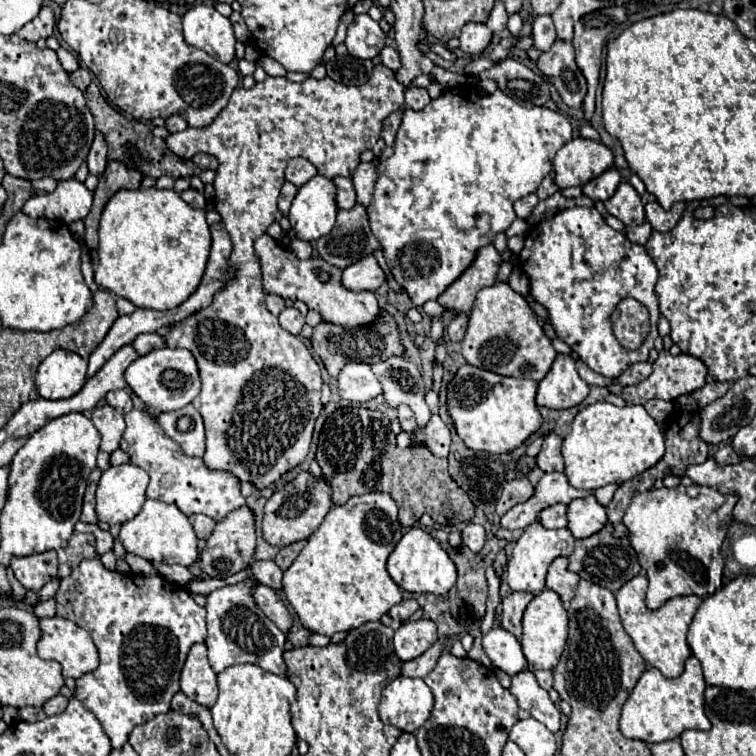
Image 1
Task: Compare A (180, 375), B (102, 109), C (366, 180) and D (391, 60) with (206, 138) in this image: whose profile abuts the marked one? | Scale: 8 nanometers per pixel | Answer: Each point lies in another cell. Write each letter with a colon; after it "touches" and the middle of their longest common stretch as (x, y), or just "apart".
A: touches (197, 366)
B: touches (175, 153)
C: touches (355, 168)
D: touches (388, 67)

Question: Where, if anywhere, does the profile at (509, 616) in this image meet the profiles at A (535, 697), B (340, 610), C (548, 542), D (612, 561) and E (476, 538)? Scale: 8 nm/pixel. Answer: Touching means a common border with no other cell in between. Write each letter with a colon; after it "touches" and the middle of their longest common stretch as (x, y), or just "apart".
A: apart
B: apart
C: touches (523, 591)
D: apart
E: apart

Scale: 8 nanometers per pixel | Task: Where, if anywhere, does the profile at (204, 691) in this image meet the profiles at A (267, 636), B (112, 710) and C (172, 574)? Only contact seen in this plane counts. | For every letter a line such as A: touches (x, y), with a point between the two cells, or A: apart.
A: touches (208, 661)
B: touches (184, 663)
C: apart

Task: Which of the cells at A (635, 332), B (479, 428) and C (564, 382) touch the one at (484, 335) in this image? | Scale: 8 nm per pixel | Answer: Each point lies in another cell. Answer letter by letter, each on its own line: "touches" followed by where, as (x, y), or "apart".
A: apart
B: touches (501, 374)
C: touches (549, 368)

